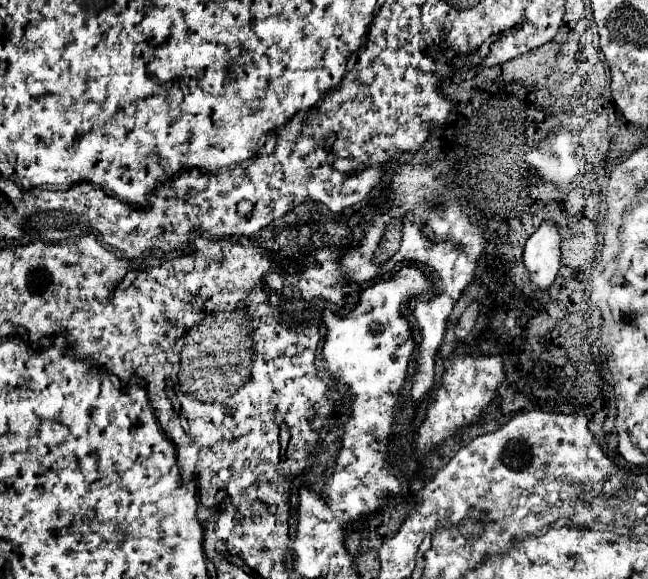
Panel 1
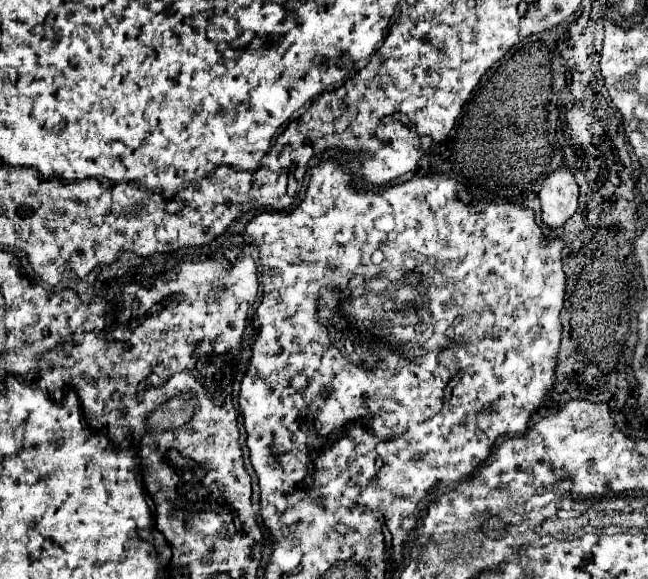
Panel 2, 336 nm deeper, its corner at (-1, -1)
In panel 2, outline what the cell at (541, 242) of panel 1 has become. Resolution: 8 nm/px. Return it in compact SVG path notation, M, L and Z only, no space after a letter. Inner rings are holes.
M562 167L548 175L540 189L542 203L542 221L548 229L564 227L564 223L578 209L578 185L572 173Z

